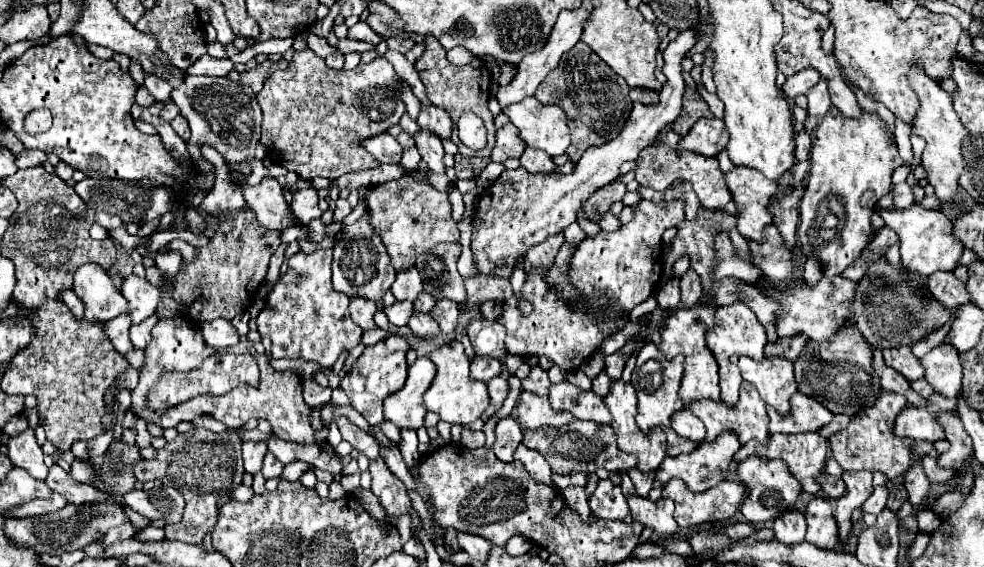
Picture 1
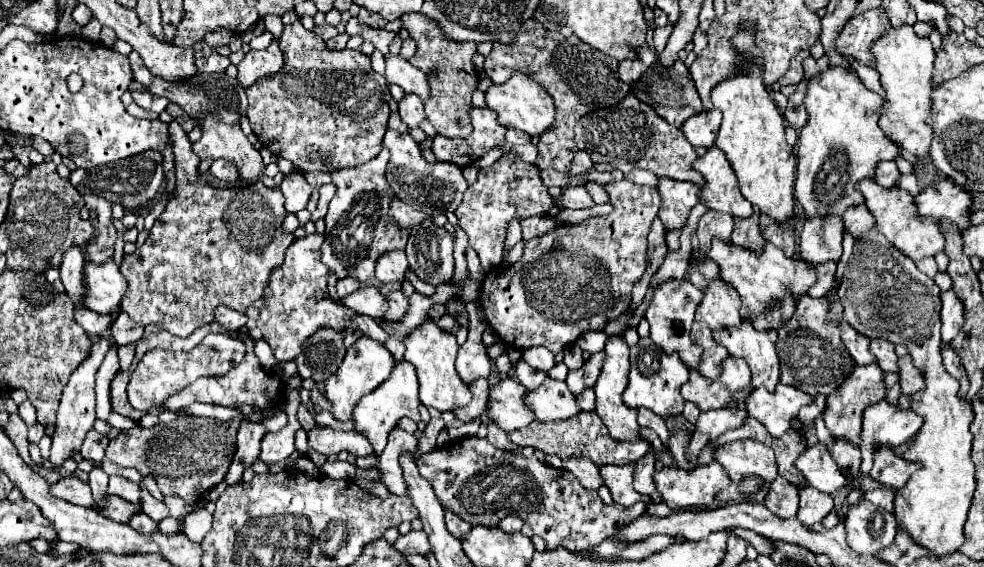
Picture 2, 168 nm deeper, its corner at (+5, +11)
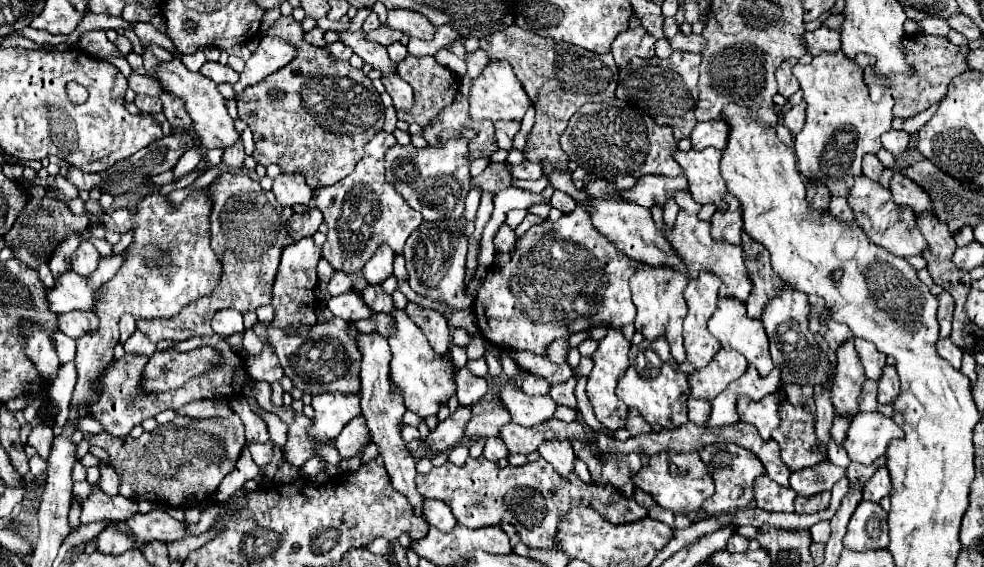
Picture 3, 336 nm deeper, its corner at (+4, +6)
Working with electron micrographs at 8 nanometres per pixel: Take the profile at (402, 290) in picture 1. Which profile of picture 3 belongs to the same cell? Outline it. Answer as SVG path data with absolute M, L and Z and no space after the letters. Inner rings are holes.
M381 245L381 247L375 251L373 259L369 259L369 263L365 263L365 267L363 267L365 279L367 279L371 285L381 285L387 277L393 275L393 259L395 259L395 255L393 255L391 247Z

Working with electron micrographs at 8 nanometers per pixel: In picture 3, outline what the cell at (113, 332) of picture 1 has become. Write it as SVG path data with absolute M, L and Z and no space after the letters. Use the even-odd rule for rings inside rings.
M73 311L73 313L65 313L61 315L59 319L59 327L65 335L73 337L73 339L79 339L87 333L93 333L97 331L97 325L99 325L99 317L93 313L81 313L81 311Z

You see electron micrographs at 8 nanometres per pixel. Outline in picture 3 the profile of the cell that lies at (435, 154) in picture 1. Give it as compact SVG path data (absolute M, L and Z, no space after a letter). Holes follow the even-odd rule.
M397 75L383 77L383 83L387 87L387 93L393 97L395 109L411 109L413 107L413 89L409 83L405 83Z

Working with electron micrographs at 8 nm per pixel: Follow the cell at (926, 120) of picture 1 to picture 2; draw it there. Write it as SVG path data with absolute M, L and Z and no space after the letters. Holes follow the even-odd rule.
M900 26L900 28L888 30L888 34L882 34L872 44L872 54L874 54L874 68L880 74L880 84L886 92L886 98L884 98L884 104L880 110L880 122L878 122L880 128L888 134L888 138L898 142L902 148L906 148L914 156L926 156L928 146L932 142L932 128L926 124L926 116L930 114L930 104L932 104L932 100L930 100L930 94L932 94L930 76L932 76L932 68L934 68L932 42L928 38L916 36L912 26Z

